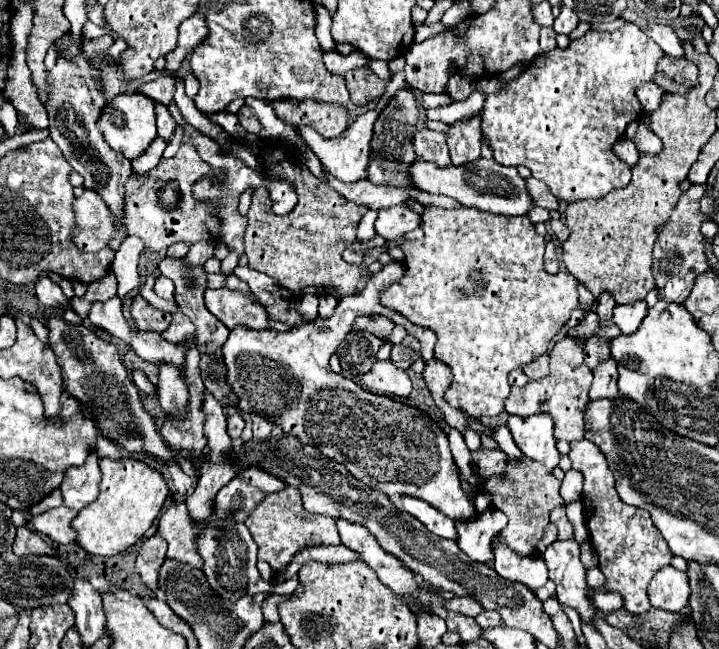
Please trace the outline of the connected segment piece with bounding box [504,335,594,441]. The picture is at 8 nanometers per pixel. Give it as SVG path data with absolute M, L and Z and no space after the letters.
M566 335L558 341L550 353L550 375L544 379L528 381L524 387L512 387L510 397L506 399L504 409L510 415L530 417L536 413L546 413L554 419L554 437L564 441L584 439L584 419L586 407L590 403L588 389L592 385L592 371L584 363L584 345L574 335Z

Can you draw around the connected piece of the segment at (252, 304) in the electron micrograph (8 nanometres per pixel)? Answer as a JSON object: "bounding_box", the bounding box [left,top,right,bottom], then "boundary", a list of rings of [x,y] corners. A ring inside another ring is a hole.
{"bounding_box":[204,289,272,329],"boundary":[[[206,289],[204,291],[206,307],[212,315],[216,315],[228,329],[244,325],[250,329],[266,329],[272,325],[264,307],[254,299],[246,297],[240,291],[230,289]]]}

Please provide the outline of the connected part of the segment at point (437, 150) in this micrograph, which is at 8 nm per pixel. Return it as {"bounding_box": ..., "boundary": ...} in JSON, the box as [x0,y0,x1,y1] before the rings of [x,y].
{"bounding_box":[414,129,452,167],"boundary":[[[420,129],[414,135],[414,149],[416,149],[418,159],[422,159],[422,161],[432,161],[440,167],[452,165],[444,133],[430,131],[430,129]]]}

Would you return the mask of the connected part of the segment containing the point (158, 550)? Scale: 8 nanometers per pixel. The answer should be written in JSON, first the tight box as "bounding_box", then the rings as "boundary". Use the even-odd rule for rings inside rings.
{"bounding_box":[136,535,166,591],"boundary":[[[150,535],[138,551],[136,571],[142,577],[142,581],[154,591],[158,589],[158,573],[164,559],[166,559],[166,541],[162,541],[156,535]]]}

